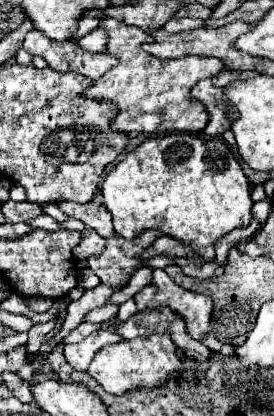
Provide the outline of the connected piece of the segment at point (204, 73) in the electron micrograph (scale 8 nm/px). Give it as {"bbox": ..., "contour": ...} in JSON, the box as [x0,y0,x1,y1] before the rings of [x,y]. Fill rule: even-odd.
{"bbox":[83,19,223,133],"contour":[[[101,19],[101,25],[107,31],[107,53],[117,57],[119,63],[101,75],[83,91],[83,97],[95,101],[111,101],[117,107],[123,107],[113,119],[111,127],[123,133],[173,133],[187,131],[197,133],[203,131],[209,113],[205,107],[193,99],[189,99],[189,89],[205,77],[213,77],[223,69],[223,63],[215,57],[181,57],[173,61],[161,61],[141,49],[141,43],[149,39],[143,29],[129,27],[117,19]]]}

